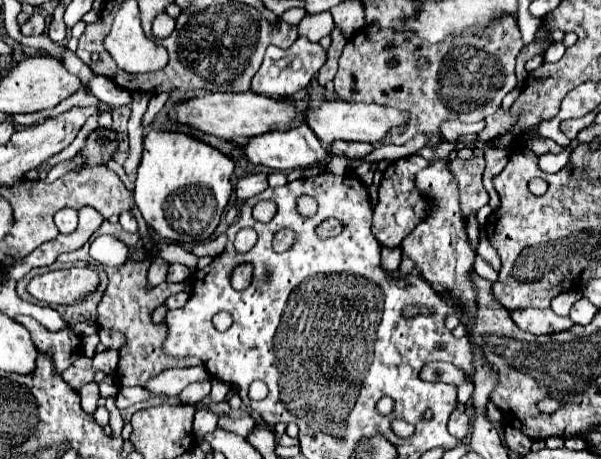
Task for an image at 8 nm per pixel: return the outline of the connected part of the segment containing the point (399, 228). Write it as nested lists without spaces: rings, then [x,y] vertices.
[[[411,155],[399,161],[393,161],[383,173],[383,181],[379,185],[379,201],[375,205],[373,225],[371,225],[373,235],[381,241],[381,245],[397,247],[403,241],[403,237],[407,237],[411,227],[419,223],[419,217],[427,213],[427,201],[423,201],[423,197],[415,193],[415,173],[423,167],[427,167],[427,161],[419,155]]]

